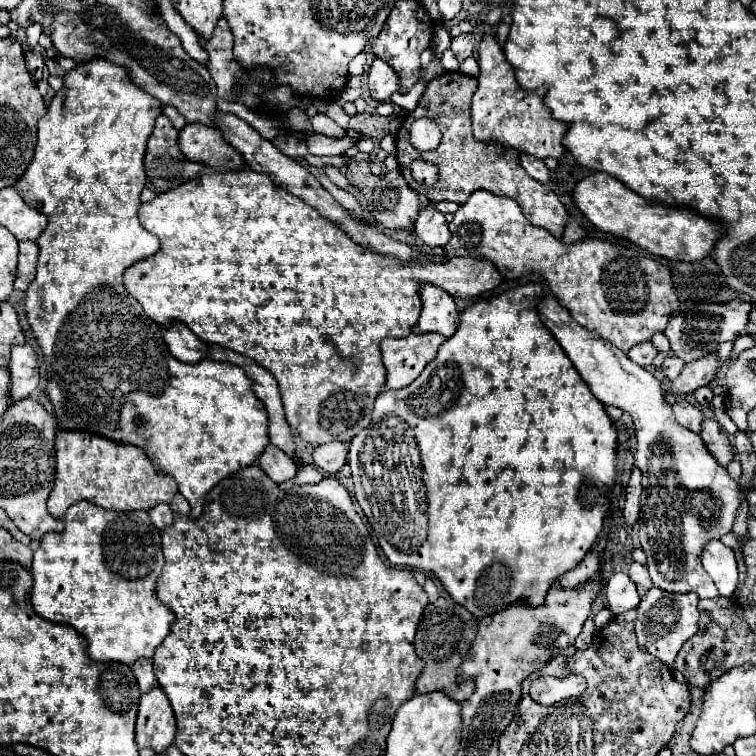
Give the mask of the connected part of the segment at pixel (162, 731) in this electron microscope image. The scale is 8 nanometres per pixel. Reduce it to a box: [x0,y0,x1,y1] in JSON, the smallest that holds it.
[136,687,176,753]

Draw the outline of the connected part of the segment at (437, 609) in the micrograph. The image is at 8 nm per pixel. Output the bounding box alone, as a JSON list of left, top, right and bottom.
[416,597,476,701]

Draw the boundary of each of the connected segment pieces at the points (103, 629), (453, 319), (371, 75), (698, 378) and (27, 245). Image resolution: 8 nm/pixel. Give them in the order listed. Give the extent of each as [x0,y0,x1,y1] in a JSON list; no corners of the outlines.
[[32,501,174,665],[414,285,460,337],[368,57,400,101],[670,353,720,395],[14,241,38,291]]

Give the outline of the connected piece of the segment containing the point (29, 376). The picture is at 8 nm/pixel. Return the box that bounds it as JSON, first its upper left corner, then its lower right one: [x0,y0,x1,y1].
[10,343,40,401]

